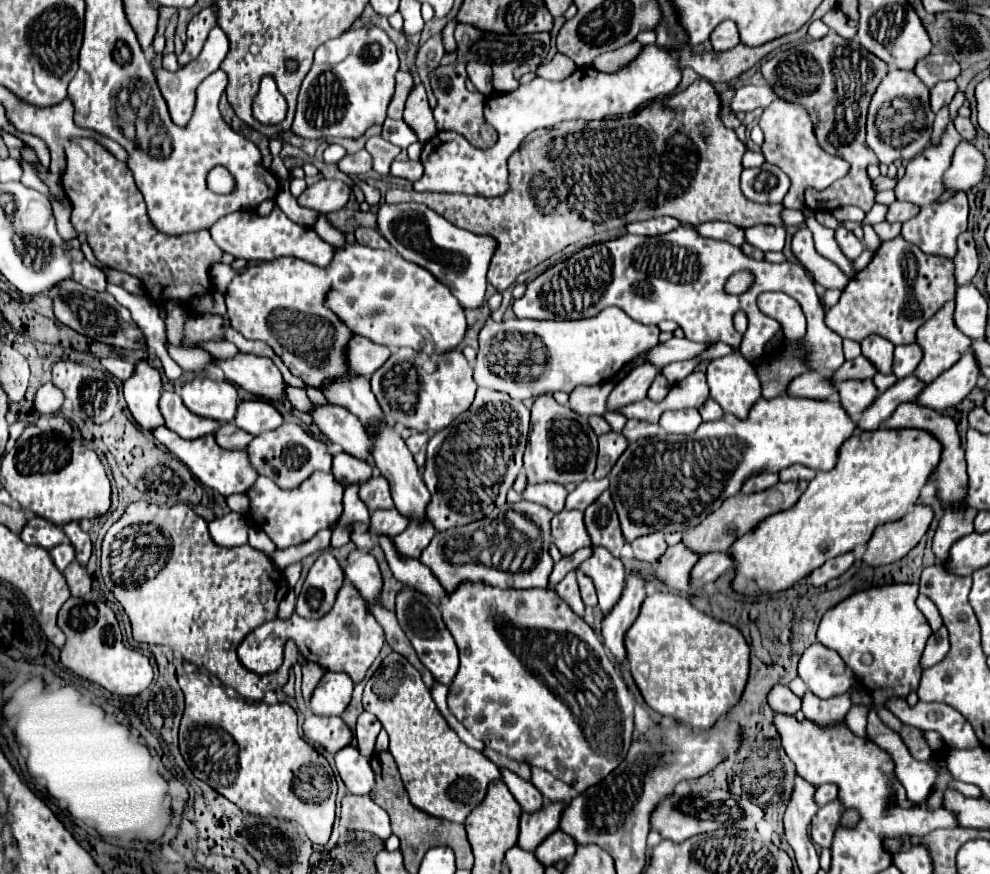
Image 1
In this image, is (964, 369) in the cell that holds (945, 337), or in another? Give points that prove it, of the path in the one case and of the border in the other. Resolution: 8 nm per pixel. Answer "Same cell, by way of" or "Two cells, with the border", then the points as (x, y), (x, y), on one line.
Two cells, with the border (925, 384), (931, 383), (940, 373), (950, 369), (969, 350)

